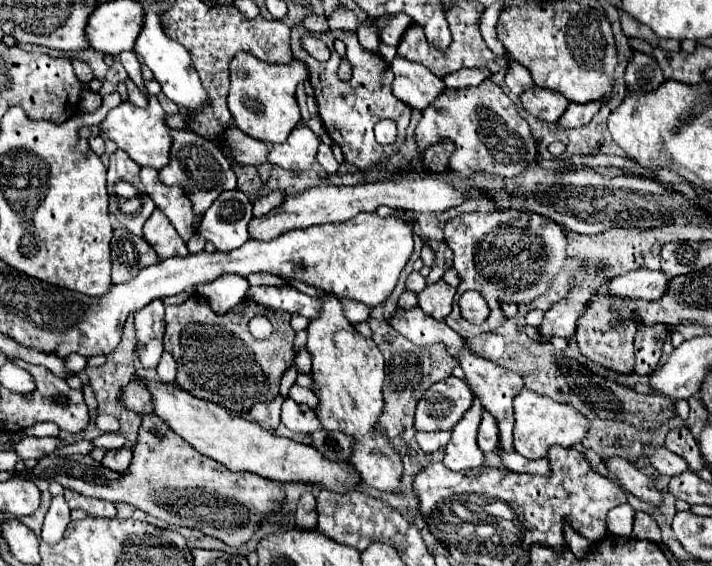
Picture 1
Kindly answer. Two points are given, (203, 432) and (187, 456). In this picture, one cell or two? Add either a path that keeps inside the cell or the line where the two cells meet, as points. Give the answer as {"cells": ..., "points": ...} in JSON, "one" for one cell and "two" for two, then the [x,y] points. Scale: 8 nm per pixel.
{"cells":"two","points":[[171,431],[189,443],[189,445],[192,445],[193,449],[196,449],[201,455],[218,461]]}

